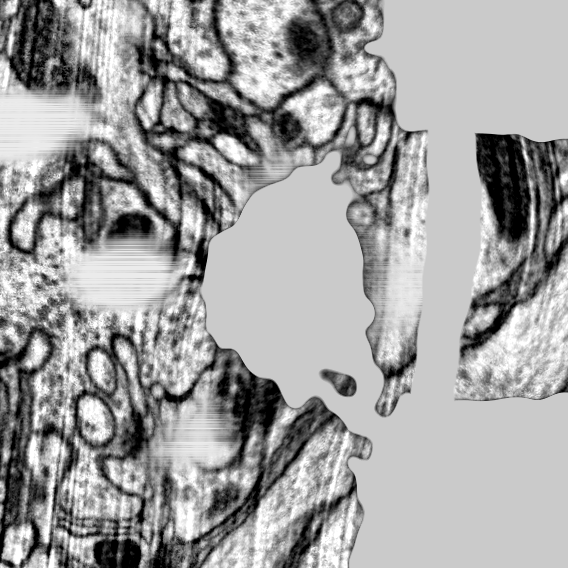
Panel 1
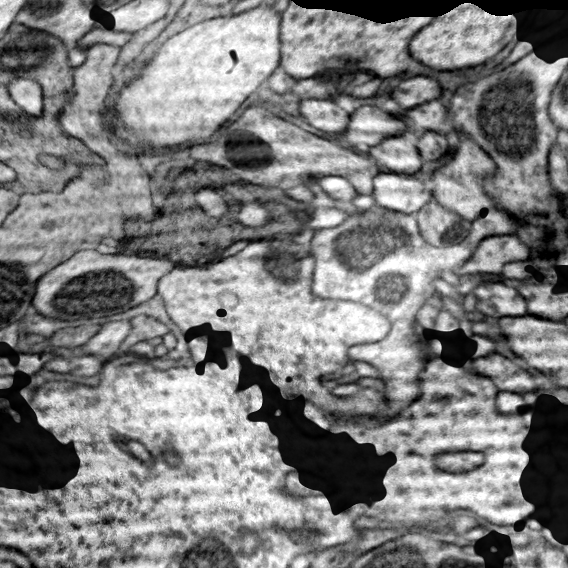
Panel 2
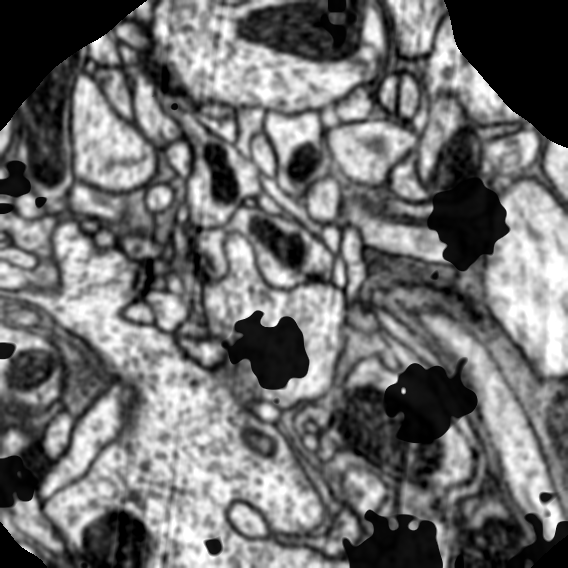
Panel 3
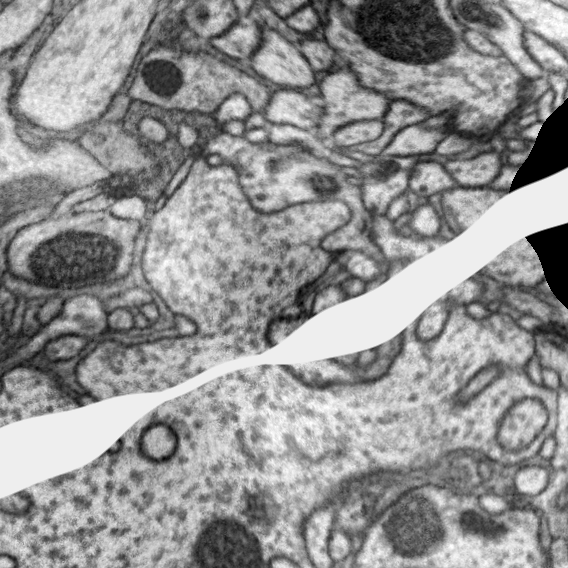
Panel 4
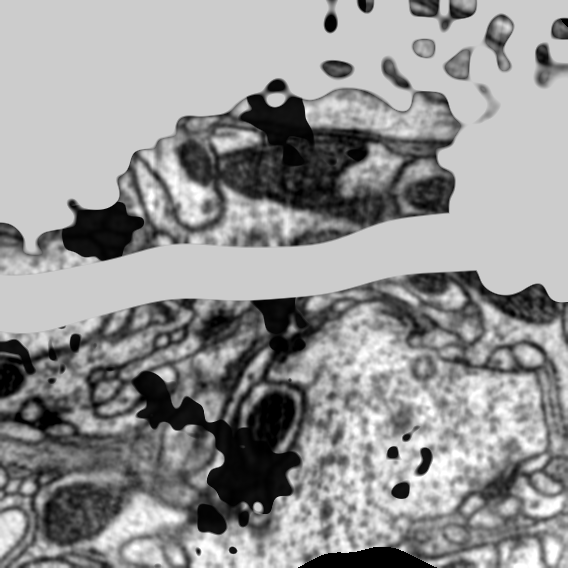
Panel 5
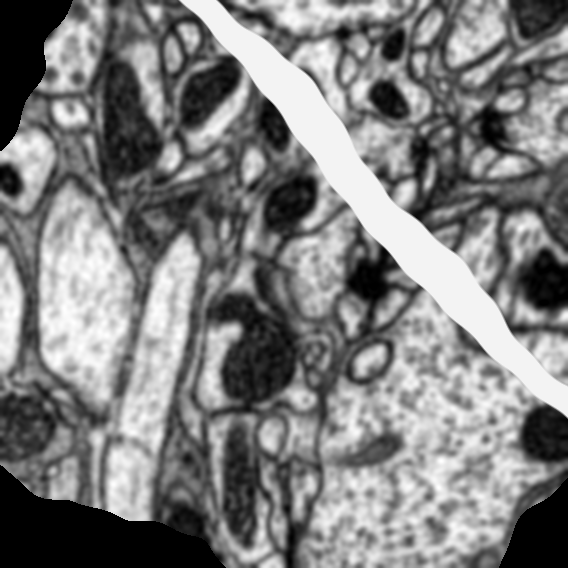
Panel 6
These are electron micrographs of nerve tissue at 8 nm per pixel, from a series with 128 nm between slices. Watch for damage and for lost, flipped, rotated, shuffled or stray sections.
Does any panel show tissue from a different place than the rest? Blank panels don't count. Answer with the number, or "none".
none

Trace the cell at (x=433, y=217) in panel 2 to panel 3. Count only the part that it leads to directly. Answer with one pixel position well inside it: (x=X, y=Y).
(x=262, y=152)

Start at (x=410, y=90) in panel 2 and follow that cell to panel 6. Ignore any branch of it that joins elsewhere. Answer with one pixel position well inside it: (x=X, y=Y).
(x=173, y=55)

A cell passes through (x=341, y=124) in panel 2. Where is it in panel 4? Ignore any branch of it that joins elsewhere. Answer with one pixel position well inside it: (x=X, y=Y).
(x=212, y=11)

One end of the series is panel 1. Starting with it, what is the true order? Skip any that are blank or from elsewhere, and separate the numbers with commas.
1, 5, 6, 3, 4, 2

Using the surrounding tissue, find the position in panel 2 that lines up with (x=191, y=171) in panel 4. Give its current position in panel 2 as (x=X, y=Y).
(x=247, y=244)

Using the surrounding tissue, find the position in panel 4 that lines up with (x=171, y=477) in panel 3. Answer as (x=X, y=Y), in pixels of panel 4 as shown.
(x=236, y=462)

